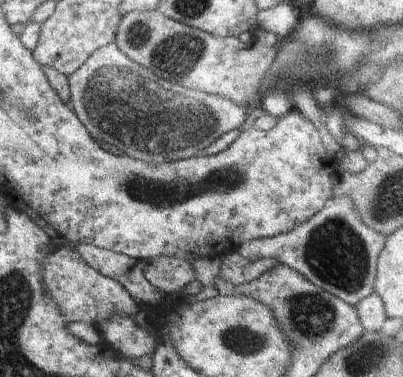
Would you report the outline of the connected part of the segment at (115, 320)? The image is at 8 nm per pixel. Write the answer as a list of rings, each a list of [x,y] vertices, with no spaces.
[[[113,315],[107,319],[101,332],[104,342],[125,357],[136,359],[151,354],[156,349],[156,339],[135,323],[129,315]]]

